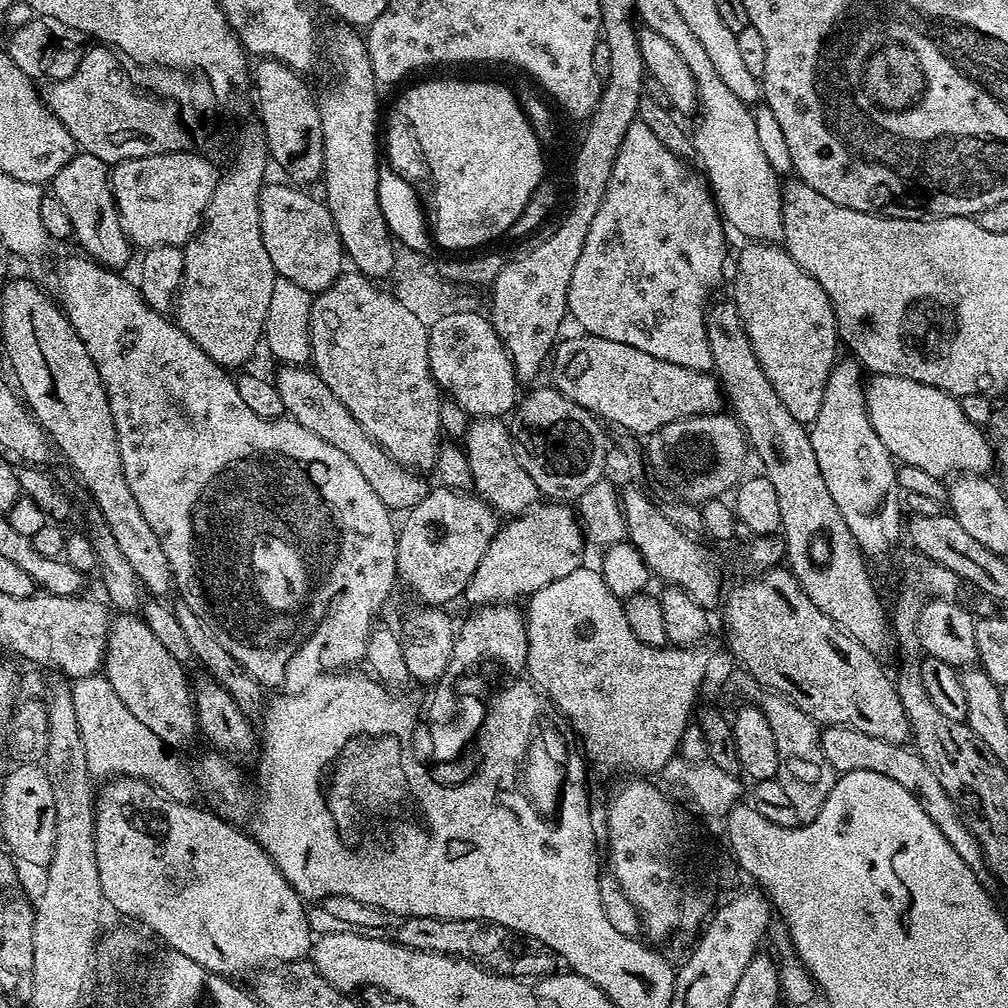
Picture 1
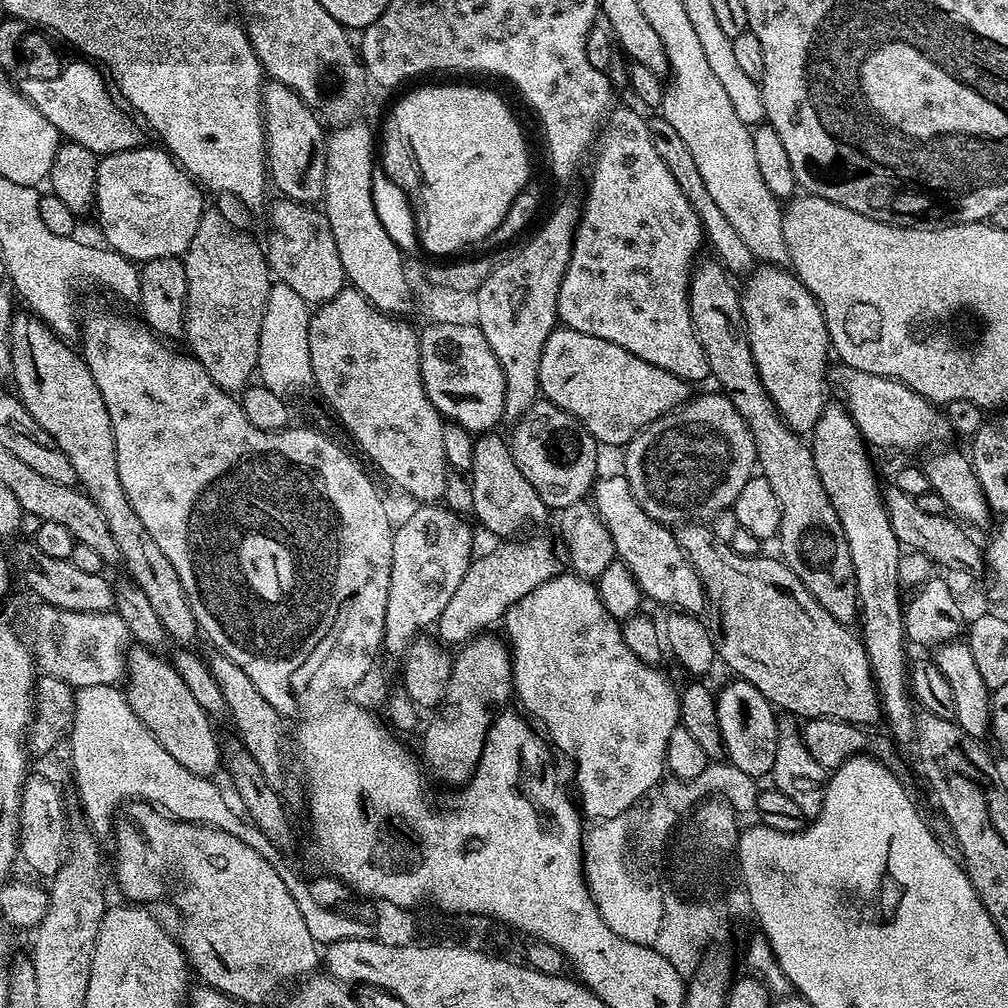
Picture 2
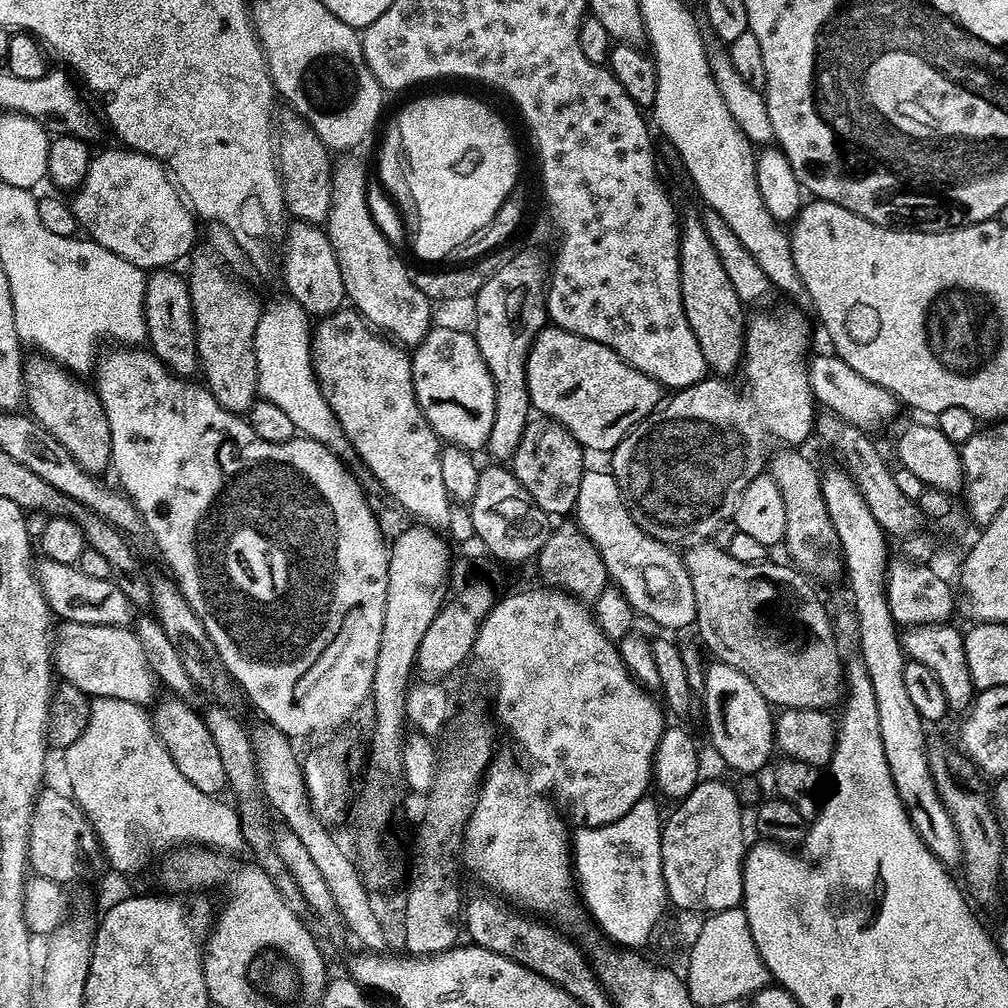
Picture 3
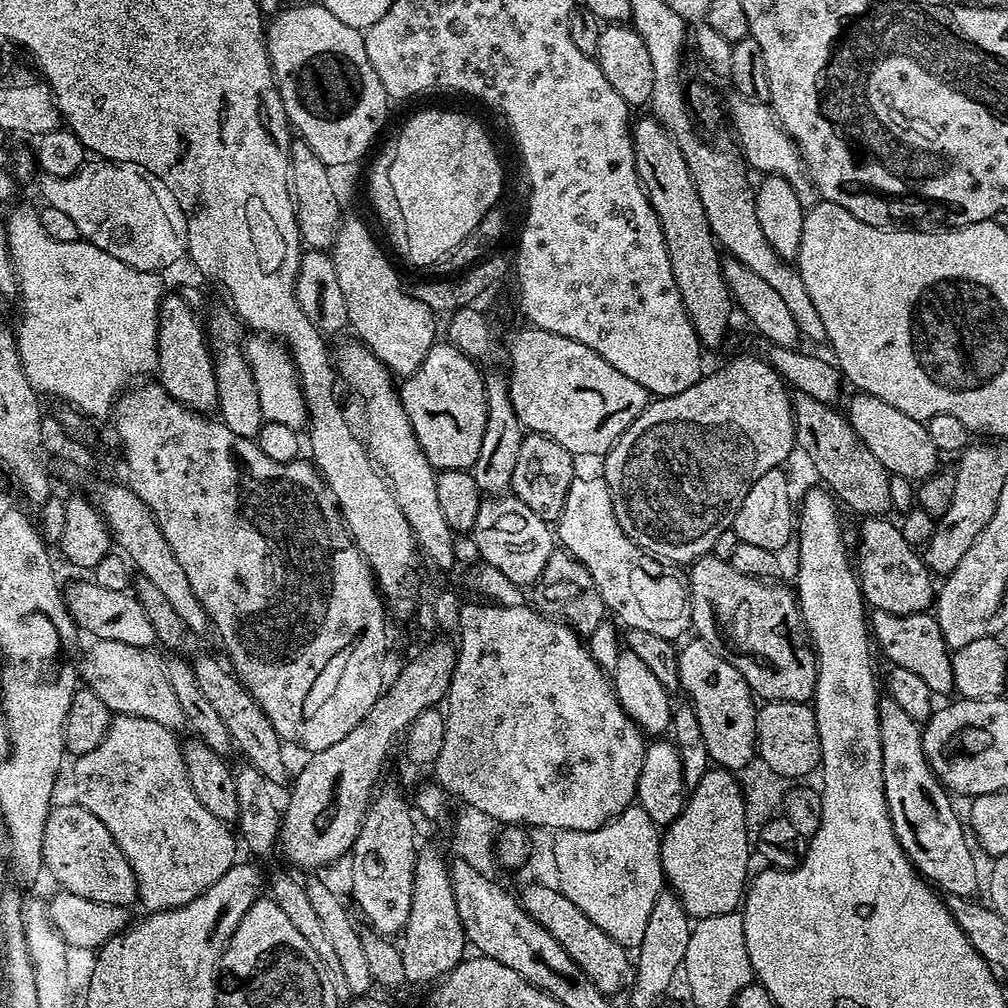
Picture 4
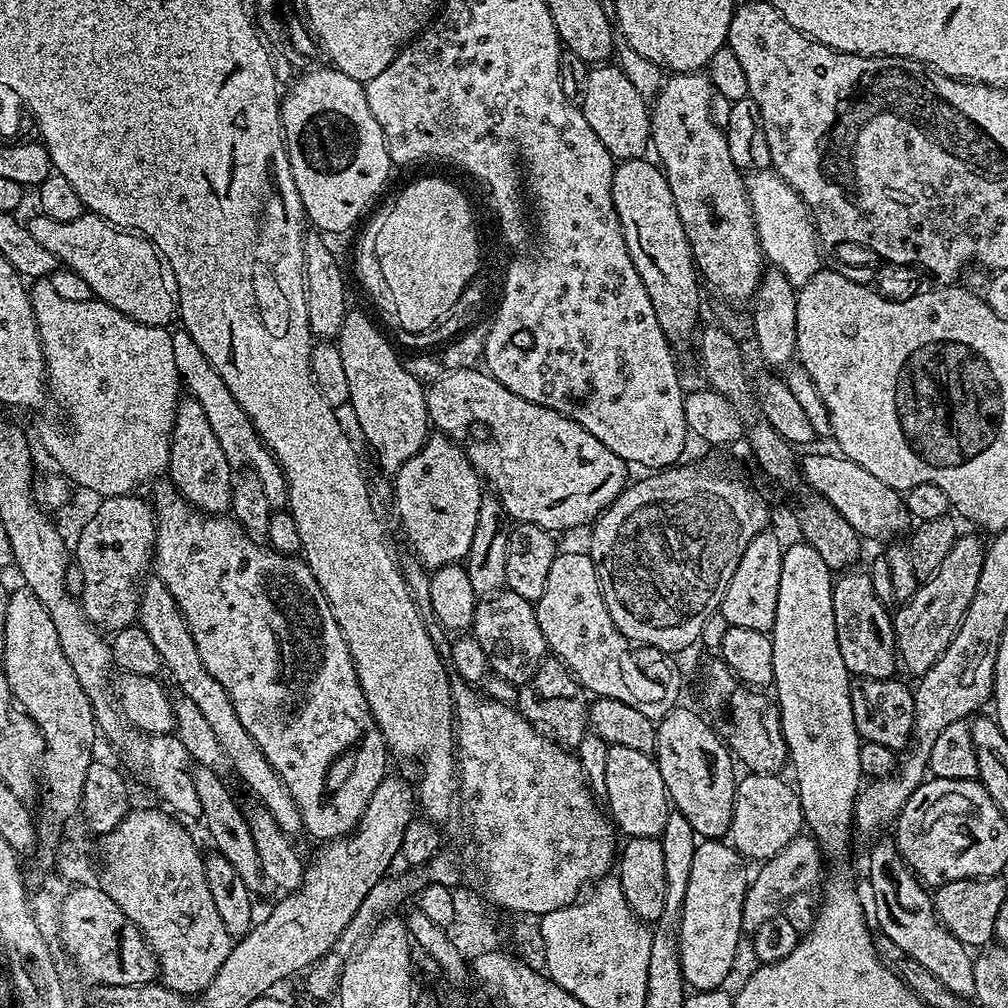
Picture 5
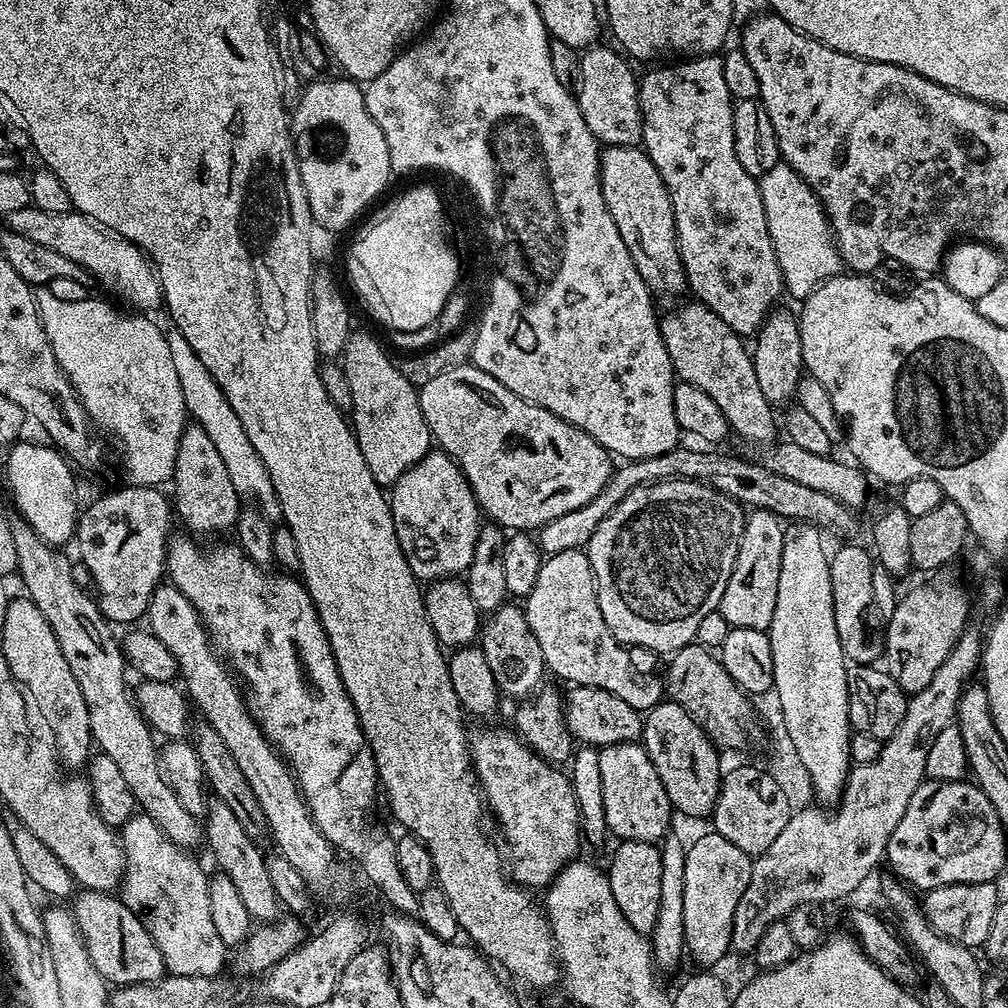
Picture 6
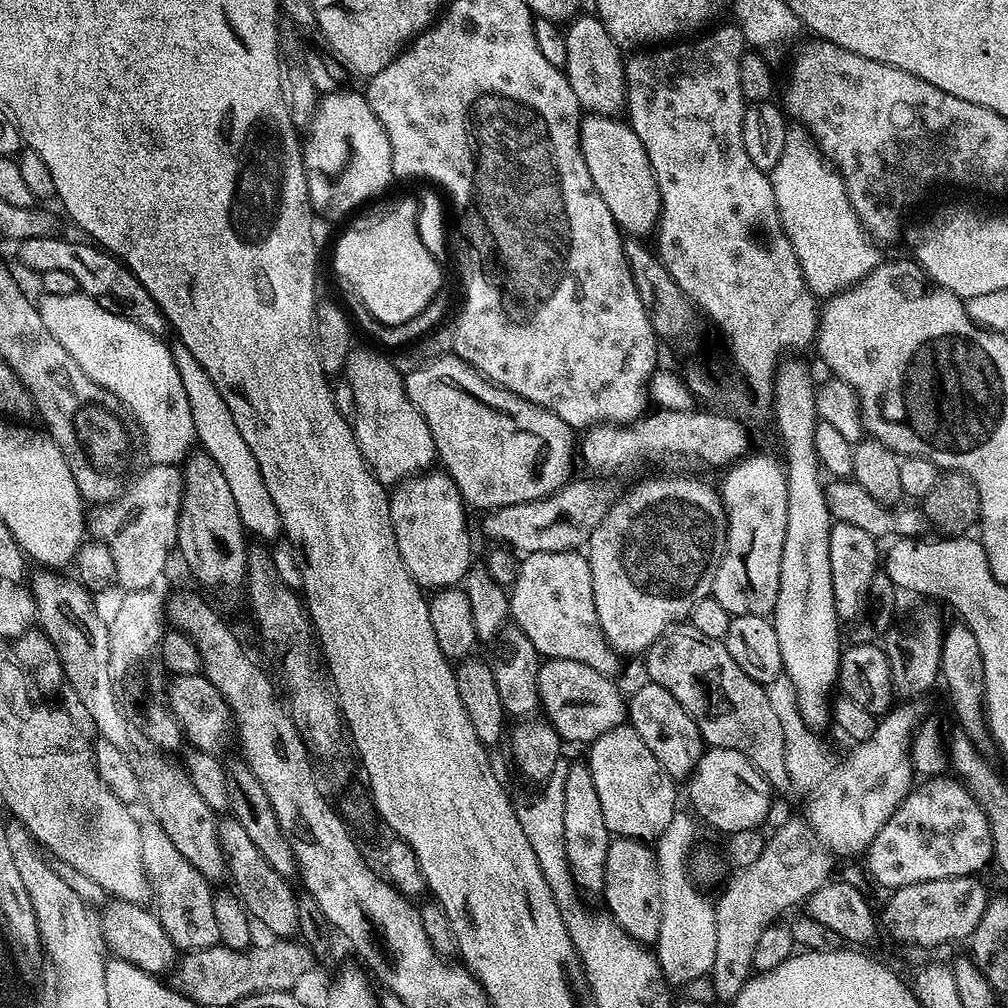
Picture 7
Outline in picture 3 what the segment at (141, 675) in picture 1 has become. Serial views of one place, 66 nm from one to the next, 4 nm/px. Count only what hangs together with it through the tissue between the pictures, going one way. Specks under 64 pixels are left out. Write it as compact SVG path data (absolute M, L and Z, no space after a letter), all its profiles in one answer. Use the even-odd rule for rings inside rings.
M168 699L165 704L157 706L156 712L151 713L152 725L156 728L162 746L166 746L170 758L174 758L174 766L178 766L178 770L182 770L182 774L186 774L186 778L198 786L198 790L211 796L220 794L220 791L225 791L228 780L222 768L221 755L214 744L213 735L206 728L203 715L199 711L196 713L189 701Z

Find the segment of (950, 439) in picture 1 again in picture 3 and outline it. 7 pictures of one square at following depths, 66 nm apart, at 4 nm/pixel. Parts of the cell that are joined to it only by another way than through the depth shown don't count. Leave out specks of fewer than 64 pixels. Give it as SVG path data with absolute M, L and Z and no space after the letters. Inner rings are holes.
M829 354L829 356L811 357L808 366L808 377L812 387L812 395L825 409L831 410L846 423L850 423L855 428L862 429L869 434L875 433L875 428L883 420L892 420L896 416L898 401L882 386L862 378L858 370L854 370L841 356Z

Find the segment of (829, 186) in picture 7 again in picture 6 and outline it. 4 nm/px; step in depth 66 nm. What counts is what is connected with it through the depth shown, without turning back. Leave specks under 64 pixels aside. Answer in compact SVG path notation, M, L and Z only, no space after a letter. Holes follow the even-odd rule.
M787 162L774 165L766 175L759 177L758 183L762 194L762 206L766 210L766 226L770 234L770 242L774 242L774 254L784 275L787 295L797 296L797 301L803 302L819 284L823 284L832 276L841 275L842 272L840 252L828 217L808 181L799 171L795 172Z

